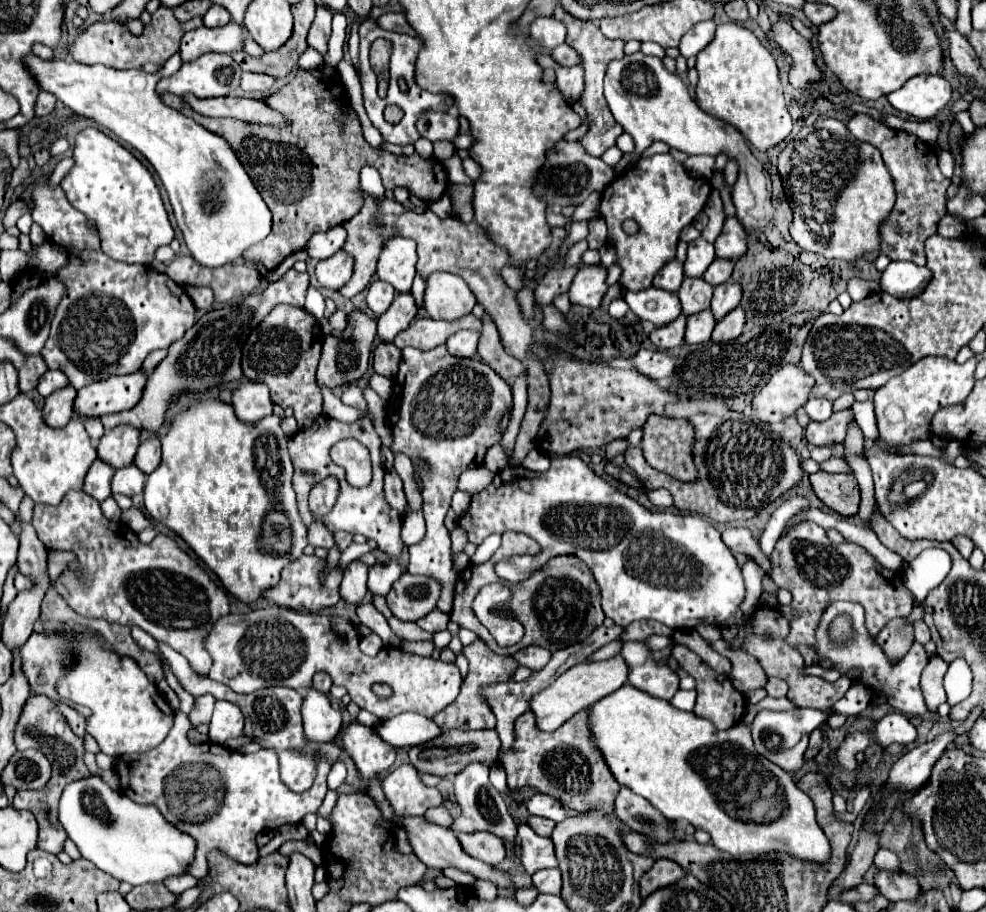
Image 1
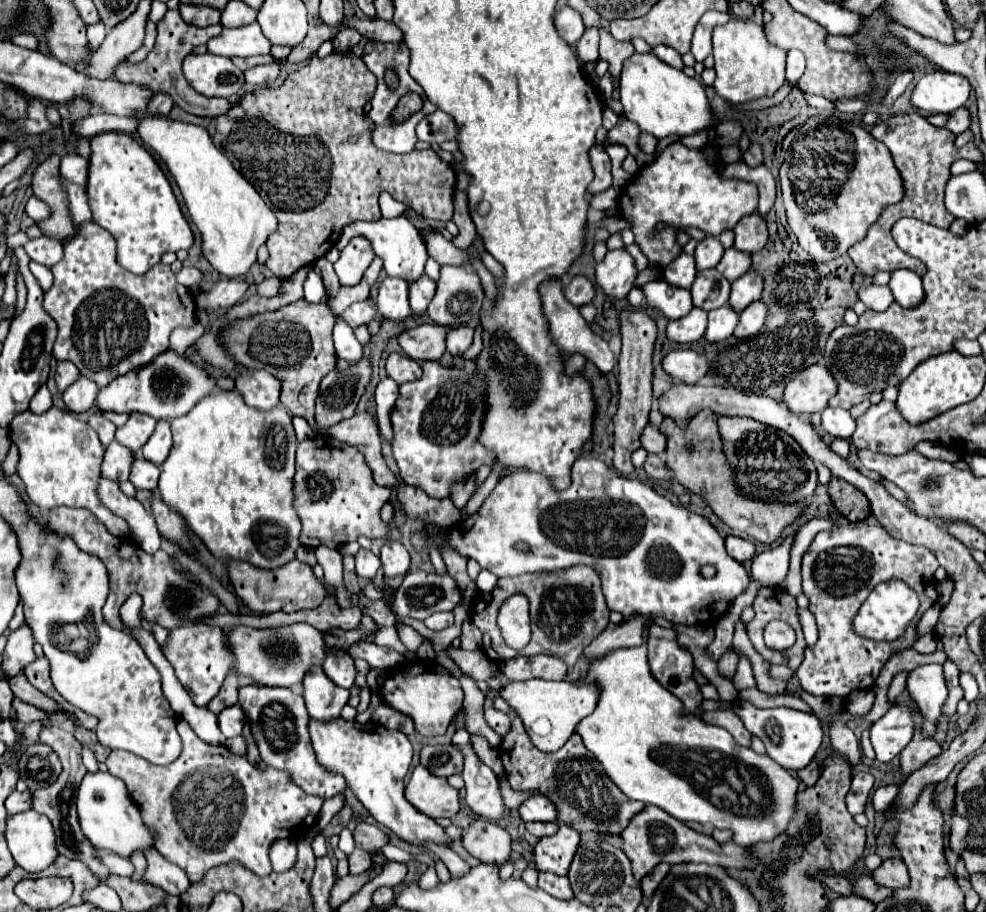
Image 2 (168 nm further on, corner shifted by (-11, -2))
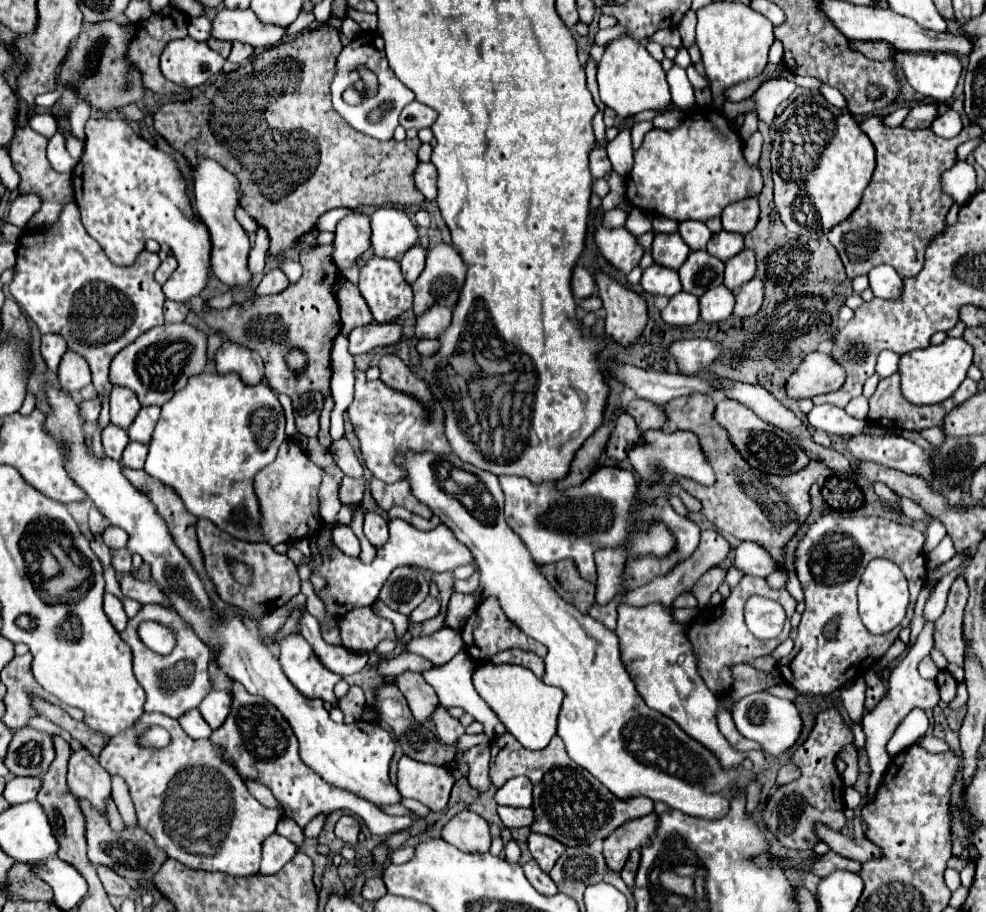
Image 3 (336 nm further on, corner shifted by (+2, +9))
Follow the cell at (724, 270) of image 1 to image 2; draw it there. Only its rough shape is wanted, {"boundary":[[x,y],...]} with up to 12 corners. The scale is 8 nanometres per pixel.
{"boundary":[[727,248],[715,266],[729,282],[751,268],[751,256]]}

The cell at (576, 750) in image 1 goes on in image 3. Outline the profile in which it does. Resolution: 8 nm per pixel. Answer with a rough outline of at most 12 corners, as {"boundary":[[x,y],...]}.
{"boundary":[[512,735],[490,743],[490,777],[534,785],[530,829],[568,847],[648,815],[568,759]]}

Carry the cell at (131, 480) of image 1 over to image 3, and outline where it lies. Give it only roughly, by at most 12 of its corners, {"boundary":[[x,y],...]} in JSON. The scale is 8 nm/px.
{"boundary":[[128,443],[120,465],[142,469],[148,445]]}

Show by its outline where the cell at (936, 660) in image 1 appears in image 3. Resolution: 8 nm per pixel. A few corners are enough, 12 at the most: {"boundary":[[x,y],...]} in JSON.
{"boundary":[[940,671],[936,681],[940,699],[950,703],[956,697],[956,679]]}

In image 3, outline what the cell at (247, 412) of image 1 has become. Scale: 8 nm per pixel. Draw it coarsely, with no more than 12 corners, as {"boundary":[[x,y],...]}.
{"boundary":[[224,341],[214,359],[218,373],[262,383],[260,355]]}

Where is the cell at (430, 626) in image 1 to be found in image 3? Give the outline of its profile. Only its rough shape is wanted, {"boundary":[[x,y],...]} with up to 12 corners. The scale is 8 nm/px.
{"boundary":[[436,597],[426,599],[410,613],[420,623],[440,611]]}

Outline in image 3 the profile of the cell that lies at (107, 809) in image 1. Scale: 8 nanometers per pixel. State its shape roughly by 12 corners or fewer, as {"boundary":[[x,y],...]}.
{"boundary":[[88,749],[68,763],[68,789],[108,815],[110,773]]}

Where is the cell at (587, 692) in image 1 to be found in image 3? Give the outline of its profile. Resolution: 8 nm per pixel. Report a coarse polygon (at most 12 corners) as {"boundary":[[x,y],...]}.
{"boundary":[[482,663],[474,687],[526,749],[556,735],[564,691]]}

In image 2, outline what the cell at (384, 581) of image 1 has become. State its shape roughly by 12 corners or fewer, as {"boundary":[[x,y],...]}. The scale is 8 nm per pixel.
{"boundary":[[385,540],[381,564],[385,576],[409,572],[409,552],[401,542]]}

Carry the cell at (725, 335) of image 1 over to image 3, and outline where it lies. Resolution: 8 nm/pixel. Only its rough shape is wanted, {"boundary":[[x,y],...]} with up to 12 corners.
{"boundary":[[758,277],[736,293],[732,317],[760,311],[764,285]]}

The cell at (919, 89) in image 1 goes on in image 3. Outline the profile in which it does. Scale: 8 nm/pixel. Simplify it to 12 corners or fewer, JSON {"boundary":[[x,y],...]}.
{"boundary":[[898,53],[914,91],[946,105],[960,59]]}

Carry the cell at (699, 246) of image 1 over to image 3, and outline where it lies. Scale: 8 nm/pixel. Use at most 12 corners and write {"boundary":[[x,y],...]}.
{"boundary":[[682,221],[678,233],[692,251],[712,237],[702,221]]}

